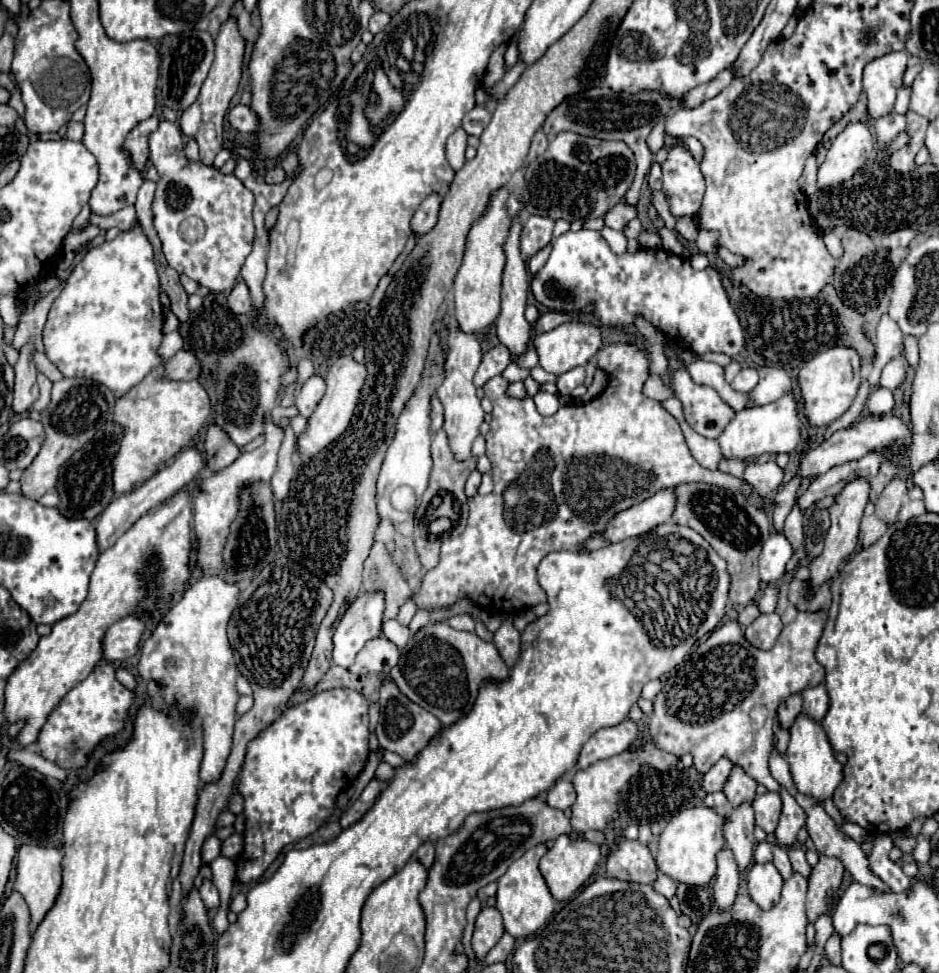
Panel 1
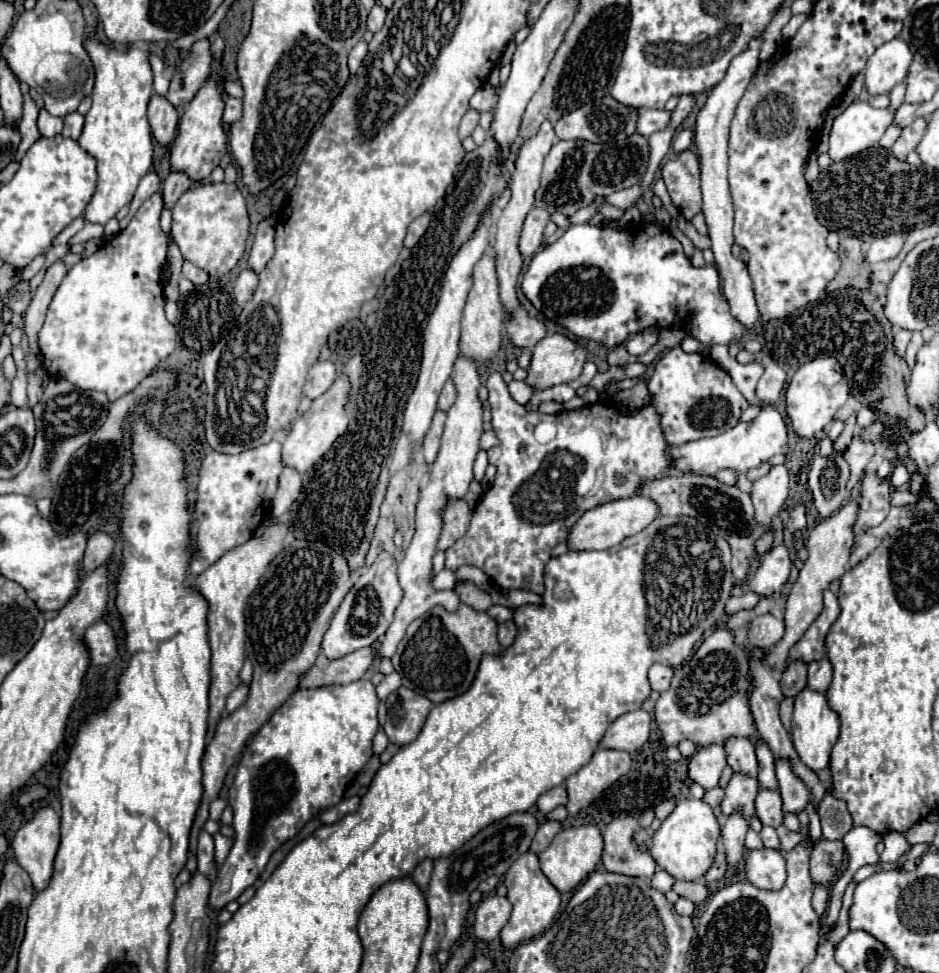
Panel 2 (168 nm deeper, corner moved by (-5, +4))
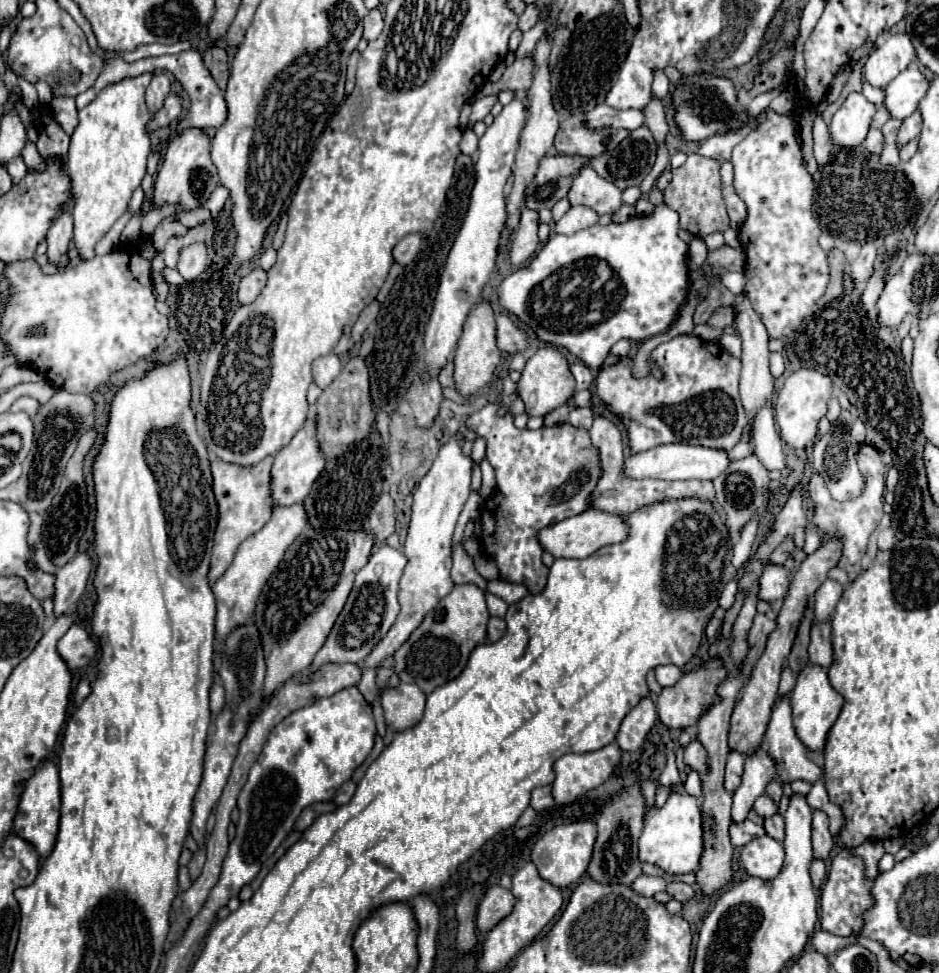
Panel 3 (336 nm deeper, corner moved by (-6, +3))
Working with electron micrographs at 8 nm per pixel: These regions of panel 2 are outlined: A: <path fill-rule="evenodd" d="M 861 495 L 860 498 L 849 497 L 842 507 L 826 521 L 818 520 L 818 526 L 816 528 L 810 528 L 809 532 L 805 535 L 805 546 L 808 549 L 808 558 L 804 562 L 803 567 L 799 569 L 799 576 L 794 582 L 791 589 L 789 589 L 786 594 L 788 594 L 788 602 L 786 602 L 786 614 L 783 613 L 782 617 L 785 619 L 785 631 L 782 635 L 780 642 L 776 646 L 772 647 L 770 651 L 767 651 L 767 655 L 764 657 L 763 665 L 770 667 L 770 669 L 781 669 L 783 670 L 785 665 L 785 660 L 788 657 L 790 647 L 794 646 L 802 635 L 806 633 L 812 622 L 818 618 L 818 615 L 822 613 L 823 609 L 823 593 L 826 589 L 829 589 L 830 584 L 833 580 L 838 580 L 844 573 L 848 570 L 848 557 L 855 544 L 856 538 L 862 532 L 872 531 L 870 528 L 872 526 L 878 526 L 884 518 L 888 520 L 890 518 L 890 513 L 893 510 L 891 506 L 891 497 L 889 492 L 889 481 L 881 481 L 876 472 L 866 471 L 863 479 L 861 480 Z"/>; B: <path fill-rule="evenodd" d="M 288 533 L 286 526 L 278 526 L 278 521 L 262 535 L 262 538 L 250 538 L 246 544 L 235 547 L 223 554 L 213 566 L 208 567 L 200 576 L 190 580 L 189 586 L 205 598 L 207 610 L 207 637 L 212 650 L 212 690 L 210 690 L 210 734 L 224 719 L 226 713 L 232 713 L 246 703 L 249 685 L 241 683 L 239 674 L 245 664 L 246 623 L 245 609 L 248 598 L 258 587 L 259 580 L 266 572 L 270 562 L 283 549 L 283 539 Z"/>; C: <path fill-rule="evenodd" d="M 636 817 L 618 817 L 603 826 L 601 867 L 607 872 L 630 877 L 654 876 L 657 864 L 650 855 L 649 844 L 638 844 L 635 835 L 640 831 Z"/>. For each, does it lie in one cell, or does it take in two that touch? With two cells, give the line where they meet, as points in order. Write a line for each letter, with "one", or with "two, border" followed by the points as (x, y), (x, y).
A: two, border (858, 498), (858, 513), (852, 528), (853, 534), (856, 537)
B: two, border (240, 682), (225, 699), (226, 712)
C: one

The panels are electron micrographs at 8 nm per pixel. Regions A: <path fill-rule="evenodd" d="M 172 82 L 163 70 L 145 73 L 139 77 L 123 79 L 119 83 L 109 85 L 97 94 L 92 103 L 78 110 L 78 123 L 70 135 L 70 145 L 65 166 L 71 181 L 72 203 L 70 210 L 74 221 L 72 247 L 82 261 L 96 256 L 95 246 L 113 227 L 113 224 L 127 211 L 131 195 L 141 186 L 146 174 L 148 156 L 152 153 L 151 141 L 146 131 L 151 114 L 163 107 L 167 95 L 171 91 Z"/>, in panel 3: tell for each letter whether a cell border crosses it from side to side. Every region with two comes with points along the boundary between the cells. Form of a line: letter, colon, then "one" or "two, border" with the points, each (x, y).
A: two, border (152, 74), (144, 94), (145, 104), (151, 112)

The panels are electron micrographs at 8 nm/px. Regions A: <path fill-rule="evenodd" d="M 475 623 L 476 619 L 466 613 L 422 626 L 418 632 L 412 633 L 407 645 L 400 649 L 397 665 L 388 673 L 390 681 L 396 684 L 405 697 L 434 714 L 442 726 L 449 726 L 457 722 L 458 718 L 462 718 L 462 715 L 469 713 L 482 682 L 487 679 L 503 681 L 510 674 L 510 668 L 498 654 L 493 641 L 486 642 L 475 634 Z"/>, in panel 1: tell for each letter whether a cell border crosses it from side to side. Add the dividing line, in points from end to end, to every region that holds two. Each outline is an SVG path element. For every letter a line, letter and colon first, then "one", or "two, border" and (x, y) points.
A: two, border (443, 621), (456, 629), (473, 631)

